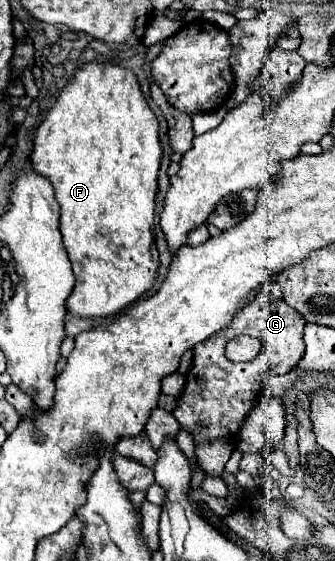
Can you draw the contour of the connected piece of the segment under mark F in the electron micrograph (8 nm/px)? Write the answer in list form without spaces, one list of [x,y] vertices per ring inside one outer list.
[[[85,62],[81,68],[77,68],[77,72],[73,74],[73,78],[65,84],[65,88],[61,90],[61,94],[57,96],[55,104],[49,108],[43,124],[39,124],[39,128],[35,130],[35,146],[33,146],[33,154],[31,154],[31,162],[33,168],[37,172],[41,172],[45,178],[51,180],[53,188],[55,188],[55,198],[61,206],[61,234],[63,234],[63,244],[67,248],[69,260],[73,264],[73,272],[75,272],[75,288],[67,300],[67,310],[73,316],[113,316],[119,310],[123,310],[125,306],[129,306],[131,302],[135,302],[141,294],[145,294],[155,280],[155,272],[159,266],[159,254],[155,250],[155,260],[151,254],[151,244],[153,244],[153,232],[151,232],[151,222],[155,220],[155,196],[157,196],[157,172],[161,168],[161,158],[163,158],[163,148],[161,148],[161,134],[159,134],[159,120],[155,116],[155,112],[149,108],[147,100],[143,98],[141,92],[141,84],[135,76],[133,70],[127,70],[123,66],[117,64],[101,64],[101,62]]]

